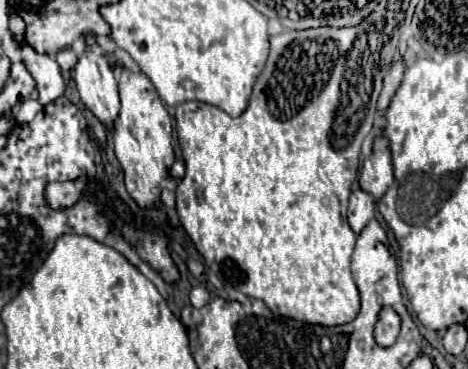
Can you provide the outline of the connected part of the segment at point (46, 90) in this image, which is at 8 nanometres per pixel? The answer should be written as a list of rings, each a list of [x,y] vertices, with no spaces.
[[[18,45],[18,49],[22,53],[24,65],[28,67],[28,71],[32,73],[32,77],[36,81],[36,87],[40,93],[38,101],[42,105],[48,105],[48,103],[60,99],[64,95],[66,85],[64,85],[58,63],[50,55],[40,55],[34,49],[30,49],[28,45],[24,45],[24,47]]]

